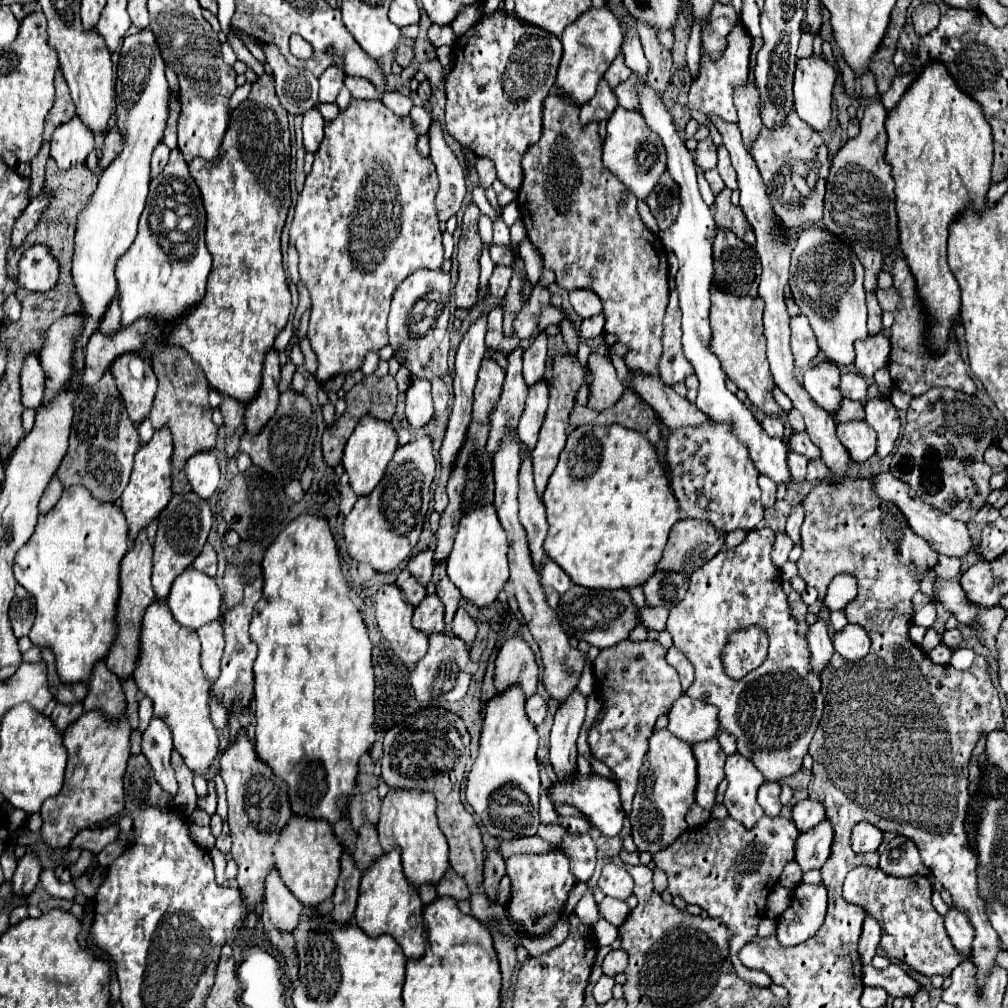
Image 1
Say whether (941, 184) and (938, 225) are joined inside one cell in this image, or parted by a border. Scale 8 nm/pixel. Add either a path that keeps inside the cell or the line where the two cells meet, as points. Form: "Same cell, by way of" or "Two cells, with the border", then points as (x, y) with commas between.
Same cell, by way of (935, 189)

